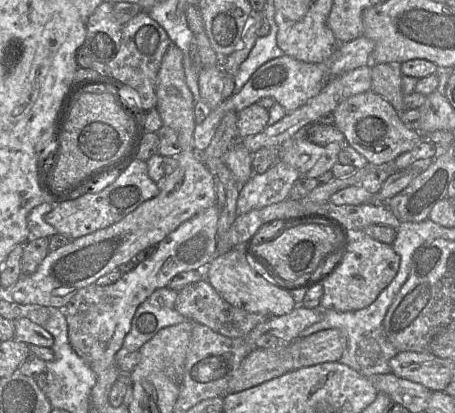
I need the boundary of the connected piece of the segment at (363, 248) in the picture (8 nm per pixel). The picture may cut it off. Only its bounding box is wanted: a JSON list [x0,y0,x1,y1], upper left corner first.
[320,231,400,312]

